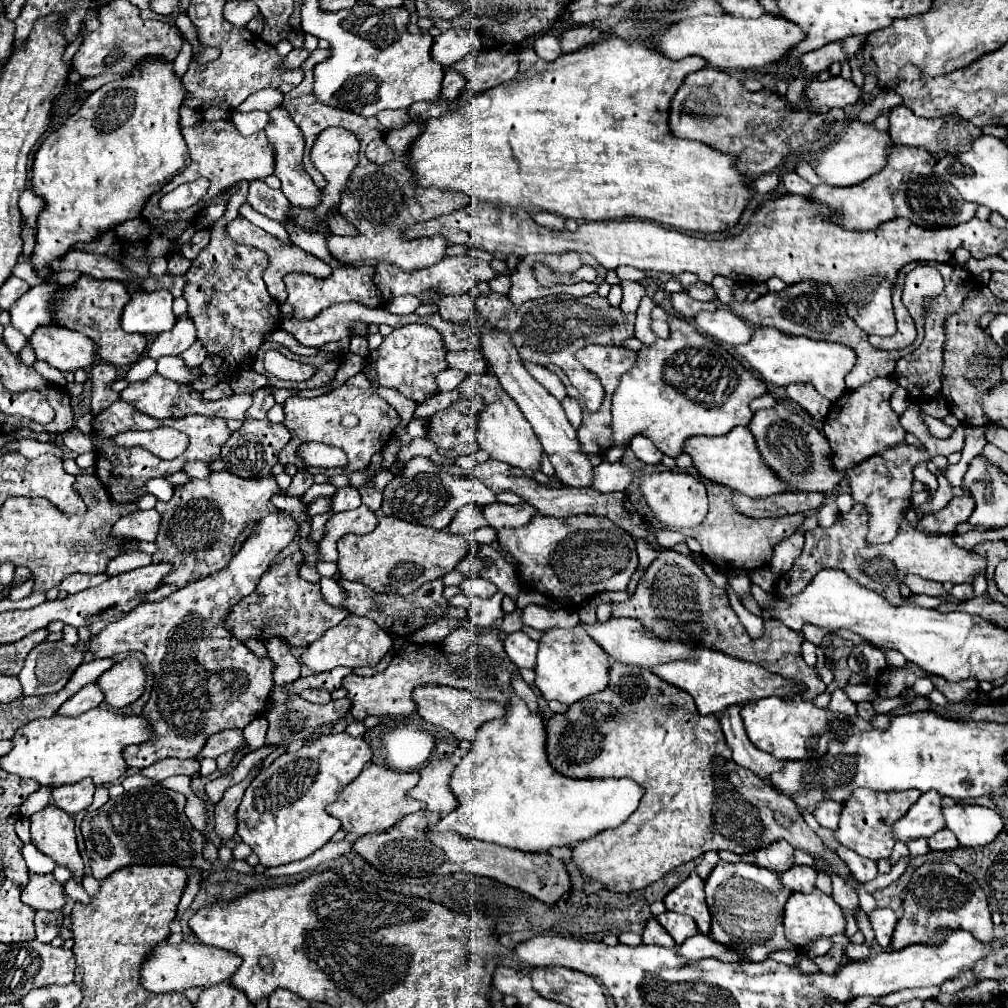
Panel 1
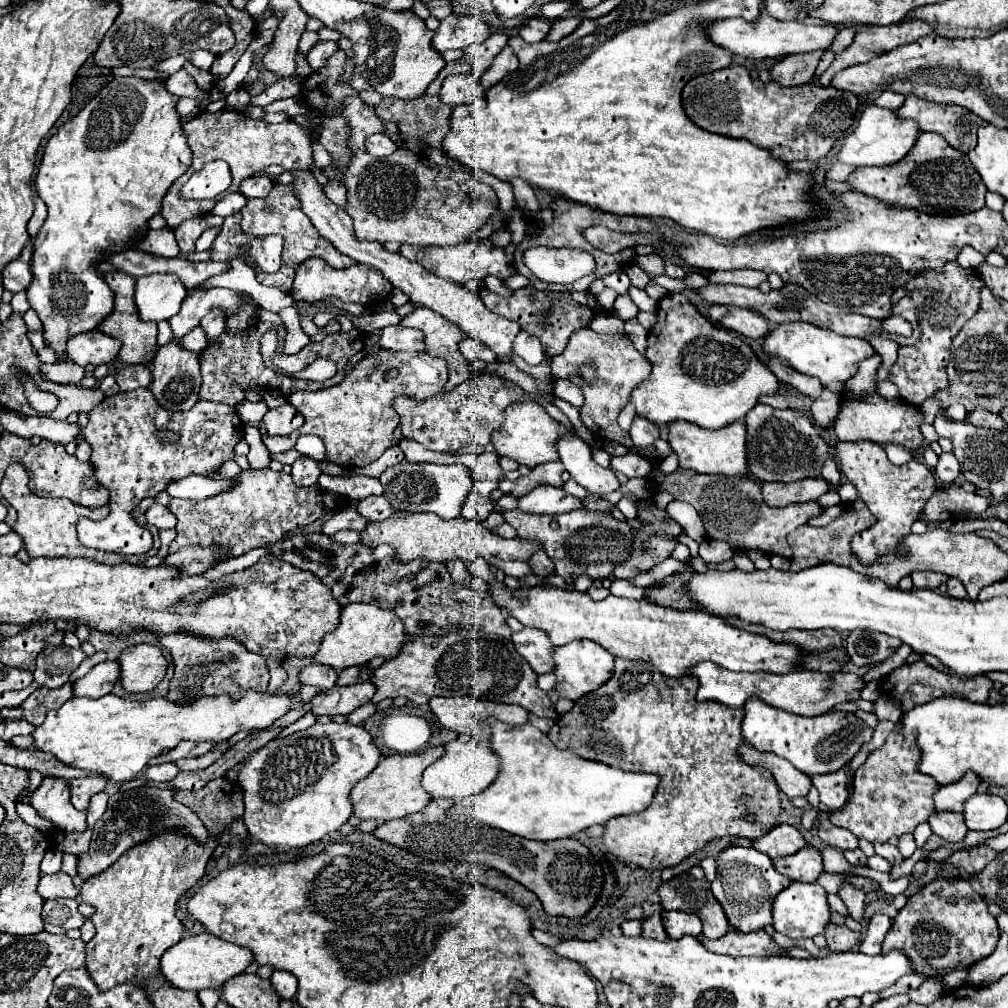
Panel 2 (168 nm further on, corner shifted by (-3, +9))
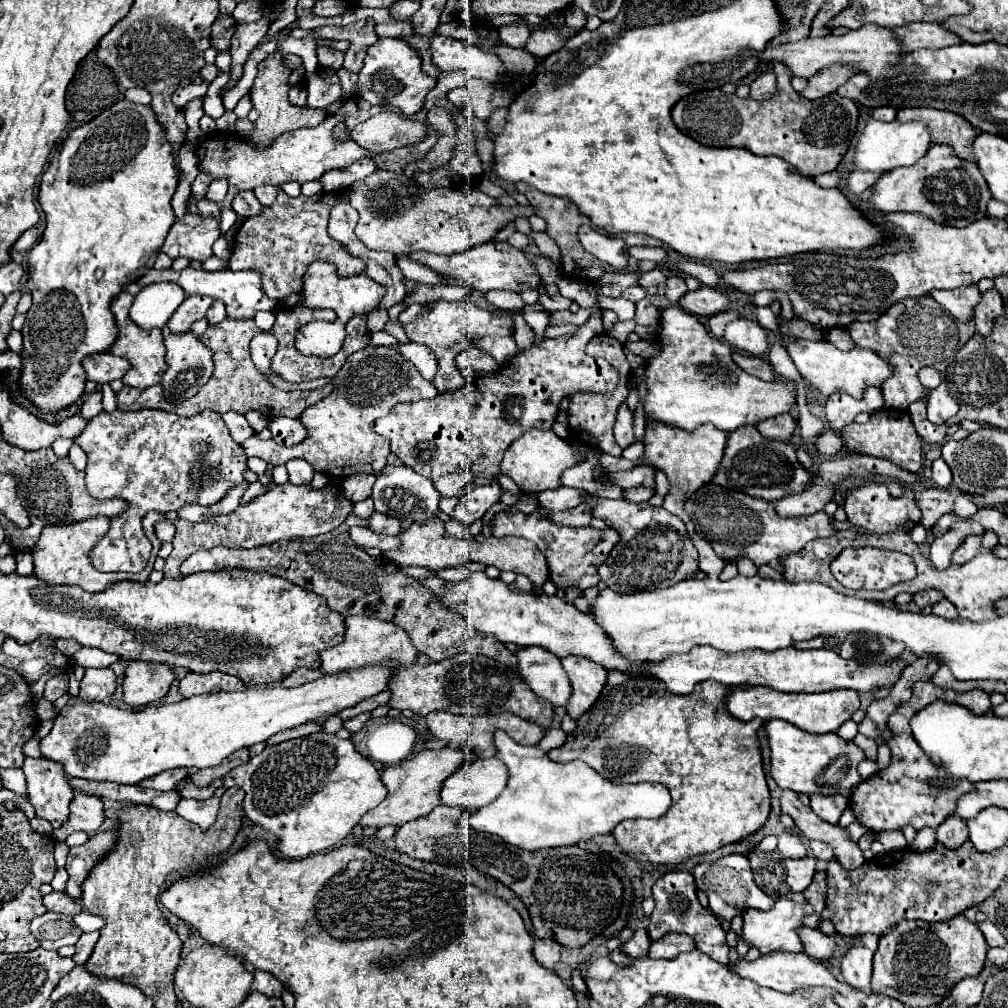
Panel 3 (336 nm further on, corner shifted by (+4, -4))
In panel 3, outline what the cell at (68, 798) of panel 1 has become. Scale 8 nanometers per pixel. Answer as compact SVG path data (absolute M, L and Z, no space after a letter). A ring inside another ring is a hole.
M78 793L70 803L68 823L64 823L60 829L54 829L54 837L56 841L64 841L74 831L84 831L88 835L94 835L102 825L102 821L104 821L104 811L100 797Z

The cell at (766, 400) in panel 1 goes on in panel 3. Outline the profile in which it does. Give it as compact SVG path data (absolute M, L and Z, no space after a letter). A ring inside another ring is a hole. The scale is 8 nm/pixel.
M784 413L784 415L776 415L776 417L770 417L770 419L764 419L756 427L768 439L790 439L790 435L792 435L796 425L794 425L792 415Z

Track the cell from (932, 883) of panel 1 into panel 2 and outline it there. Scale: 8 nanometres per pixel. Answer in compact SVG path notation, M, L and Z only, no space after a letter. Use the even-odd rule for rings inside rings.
M937 880L911 896L905 908L899 910L883 940L883 954L889 950L905 950L919 976L935 978L987 958L995 950L997 940L997 922L989 914L987 902L971 888L971 884L967 880Z

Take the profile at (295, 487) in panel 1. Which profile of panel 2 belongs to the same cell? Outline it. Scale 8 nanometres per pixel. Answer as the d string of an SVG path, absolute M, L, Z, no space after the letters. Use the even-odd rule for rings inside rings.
M307 456L297 458L291 468L293 468L291 476L293 476L293 480L295 480L297 486L313 486L313 484L317 484L317 478L321 474L319 464L315 460L307 458Z

